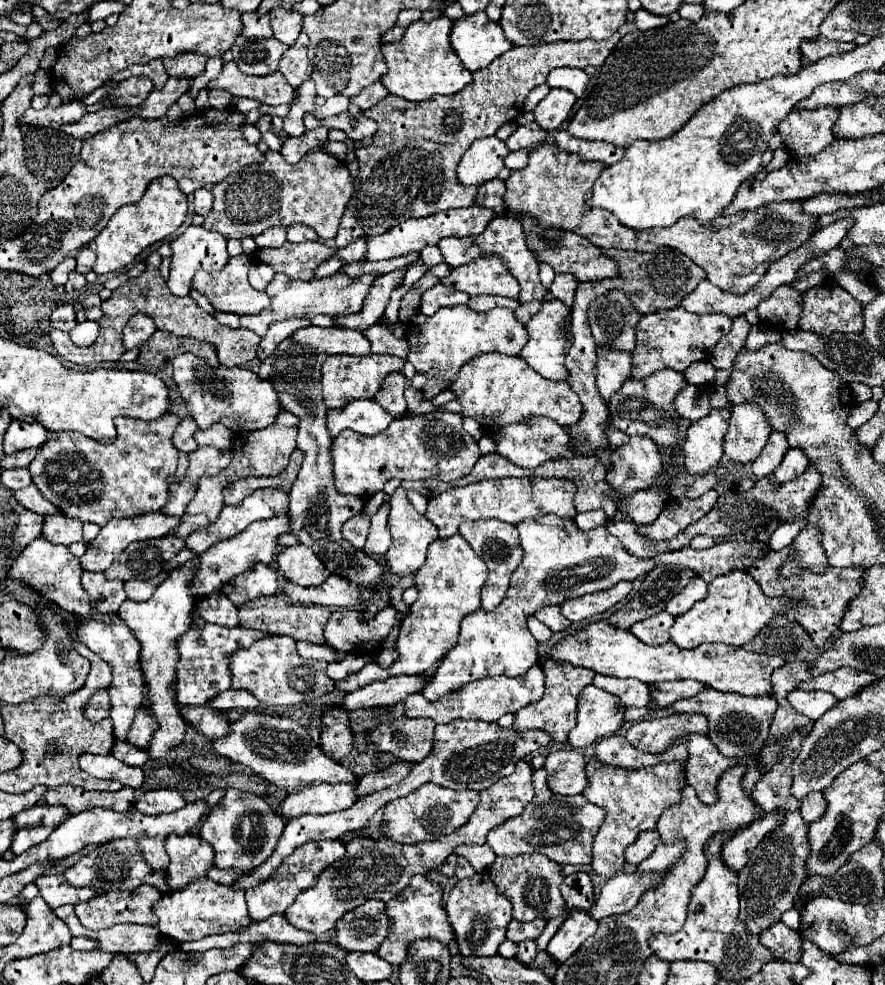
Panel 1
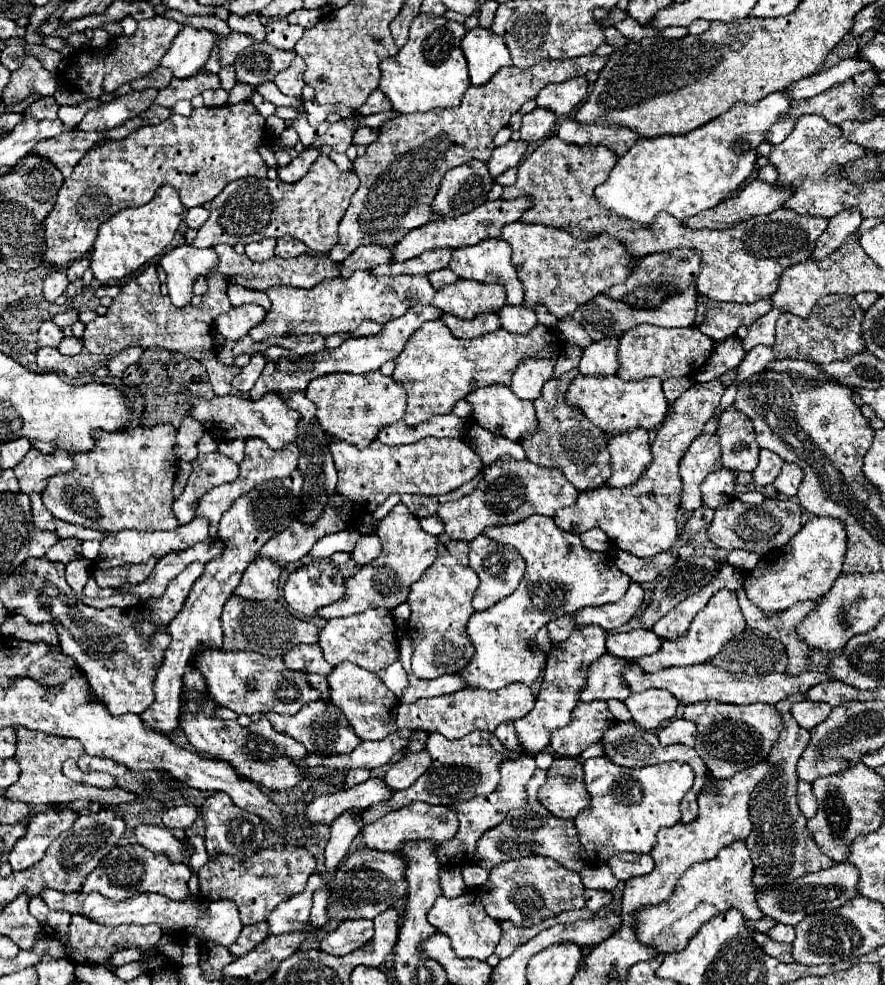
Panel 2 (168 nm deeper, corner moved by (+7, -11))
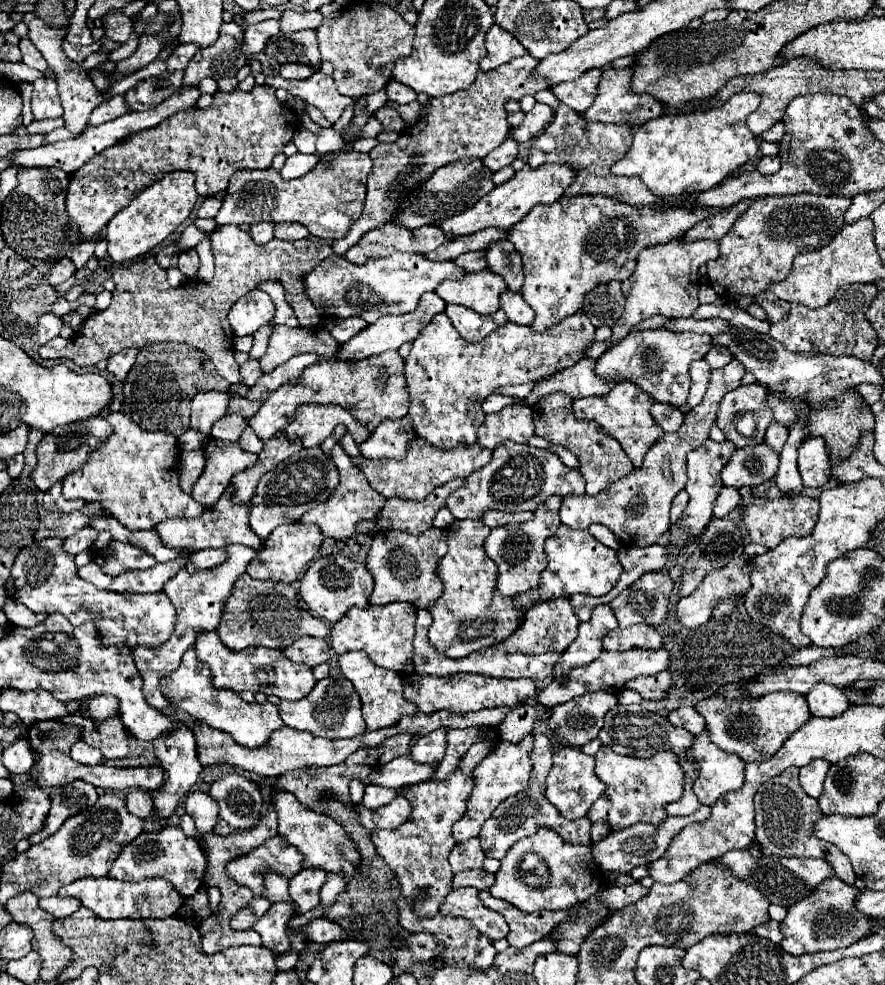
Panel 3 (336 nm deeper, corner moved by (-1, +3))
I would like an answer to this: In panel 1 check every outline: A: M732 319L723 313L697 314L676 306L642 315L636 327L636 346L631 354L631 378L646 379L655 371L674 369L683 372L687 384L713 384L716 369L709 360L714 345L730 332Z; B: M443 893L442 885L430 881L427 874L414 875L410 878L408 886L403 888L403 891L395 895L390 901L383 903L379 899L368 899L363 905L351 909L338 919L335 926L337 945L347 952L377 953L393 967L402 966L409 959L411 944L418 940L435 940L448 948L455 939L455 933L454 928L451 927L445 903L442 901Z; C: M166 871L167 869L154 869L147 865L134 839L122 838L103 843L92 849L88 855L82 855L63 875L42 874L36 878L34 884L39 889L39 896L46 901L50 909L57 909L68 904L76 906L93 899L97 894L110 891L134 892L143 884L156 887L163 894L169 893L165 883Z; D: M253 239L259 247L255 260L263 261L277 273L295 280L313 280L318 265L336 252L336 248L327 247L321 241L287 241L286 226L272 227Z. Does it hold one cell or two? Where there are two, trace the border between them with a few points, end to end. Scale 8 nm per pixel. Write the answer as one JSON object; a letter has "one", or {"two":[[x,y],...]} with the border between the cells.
{"A":{"two":[[708,361],[698,360],[692,362],[682,371]]},"B":{"two":[[386,903],[385,912],[392,921],[388,934],[381,941],[377,952]]},"C":{"two":[[63,875],[71,886],[89,886],[97,893]]},"D":{"two":[[286,239],[280,246],[259,248]]}}

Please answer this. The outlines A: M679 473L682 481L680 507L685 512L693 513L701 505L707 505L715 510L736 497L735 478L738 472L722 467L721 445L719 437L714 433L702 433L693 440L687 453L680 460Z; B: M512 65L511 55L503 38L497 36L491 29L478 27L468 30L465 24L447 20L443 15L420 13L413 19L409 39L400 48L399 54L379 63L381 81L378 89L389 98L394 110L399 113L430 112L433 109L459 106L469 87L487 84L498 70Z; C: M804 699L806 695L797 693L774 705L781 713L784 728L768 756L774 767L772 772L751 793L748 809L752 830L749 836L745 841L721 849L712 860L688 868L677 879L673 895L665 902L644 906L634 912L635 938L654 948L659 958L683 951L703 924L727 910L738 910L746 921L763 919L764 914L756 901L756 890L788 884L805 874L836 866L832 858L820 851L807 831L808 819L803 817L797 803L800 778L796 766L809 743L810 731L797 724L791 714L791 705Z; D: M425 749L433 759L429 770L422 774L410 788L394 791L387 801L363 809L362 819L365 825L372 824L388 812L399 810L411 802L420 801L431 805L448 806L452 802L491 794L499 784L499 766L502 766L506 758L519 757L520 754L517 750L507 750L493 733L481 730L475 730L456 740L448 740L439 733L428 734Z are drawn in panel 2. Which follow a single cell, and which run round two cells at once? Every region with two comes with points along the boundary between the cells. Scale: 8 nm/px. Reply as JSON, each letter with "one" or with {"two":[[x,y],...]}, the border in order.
{"A":{"two":[[721,467],[712,471],[700,483],[699,489],[703,504]]},"B":{"two":[[468,30],[459,42],[459,47],[467,62],[467,72],[471,85]]},"C":{"two":[[744,841],[749,850],[749,857],[753,865],[751,880],[752,885],[756,889]]},"D":"one"}

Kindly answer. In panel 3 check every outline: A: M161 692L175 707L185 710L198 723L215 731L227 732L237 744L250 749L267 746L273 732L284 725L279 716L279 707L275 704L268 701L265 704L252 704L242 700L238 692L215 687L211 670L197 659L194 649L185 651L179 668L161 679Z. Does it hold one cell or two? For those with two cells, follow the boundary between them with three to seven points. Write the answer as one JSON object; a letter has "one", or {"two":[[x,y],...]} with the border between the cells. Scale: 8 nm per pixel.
{"A":"one"}

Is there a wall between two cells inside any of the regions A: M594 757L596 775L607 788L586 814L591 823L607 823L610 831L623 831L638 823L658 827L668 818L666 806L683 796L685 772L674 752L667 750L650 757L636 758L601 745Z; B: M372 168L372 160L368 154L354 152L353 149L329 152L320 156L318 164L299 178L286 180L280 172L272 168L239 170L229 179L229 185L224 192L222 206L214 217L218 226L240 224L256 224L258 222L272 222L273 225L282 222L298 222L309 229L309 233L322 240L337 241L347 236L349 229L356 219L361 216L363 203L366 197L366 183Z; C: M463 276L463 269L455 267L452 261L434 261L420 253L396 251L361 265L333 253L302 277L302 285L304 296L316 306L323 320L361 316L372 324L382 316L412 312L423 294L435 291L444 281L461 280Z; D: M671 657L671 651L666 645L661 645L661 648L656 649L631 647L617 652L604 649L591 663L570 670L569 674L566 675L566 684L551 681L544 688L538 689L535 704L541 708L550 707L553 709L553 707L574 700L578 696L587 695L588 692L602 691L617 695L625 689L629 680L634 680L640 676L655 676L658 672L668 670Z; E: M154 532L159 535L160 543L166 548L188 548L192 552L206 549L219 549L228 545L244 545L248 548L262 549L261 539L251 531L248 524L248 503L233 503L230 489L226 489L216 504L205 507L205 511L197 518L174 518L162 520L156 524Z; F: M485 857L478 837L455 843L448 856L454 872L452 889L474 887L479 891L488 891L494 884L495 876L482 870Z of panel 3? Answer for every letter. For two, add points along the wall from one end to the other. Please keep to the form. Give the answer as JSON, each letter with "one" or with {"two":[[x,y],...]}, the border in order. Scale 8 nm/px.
{"A":"one","B":"one","C":"one","D":"one","E":"one","F":{"two":[[481,869],[463,869],[454,874]]}}

